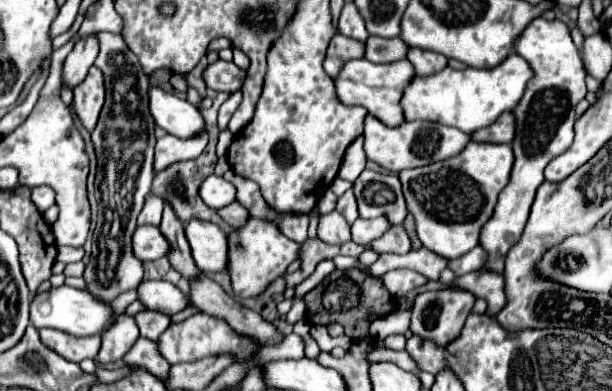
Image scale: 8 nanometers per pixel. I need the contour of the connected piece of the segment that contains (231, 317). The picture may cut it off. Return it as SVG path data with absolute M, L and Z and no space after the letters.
M200 274L190 282L190 298L200 312L210 314L212 318L222 318L236 332L254 336L262 344L278 344L284 338L284 334L280 334L270 322L266 322L254 310L242 306L206 274Z

